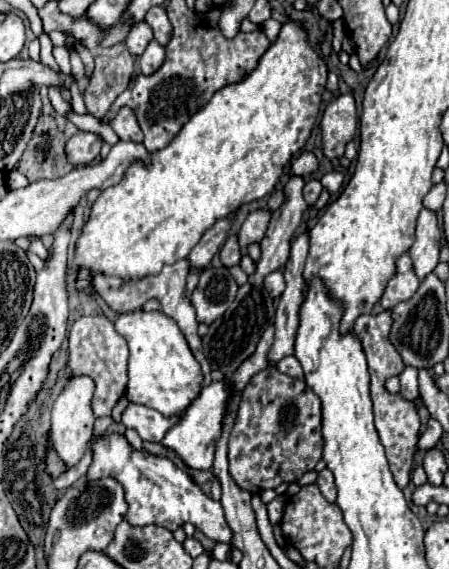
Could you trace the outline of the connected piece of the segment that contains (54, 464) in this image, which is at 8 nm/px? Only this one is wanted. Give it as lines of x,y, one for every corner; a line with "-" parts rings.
52,449
48,455
46,455
46,461
48,461
48,473
56,479
60,473
64,473
66,471
66,465
58,459
58,455
56,455
56,451

